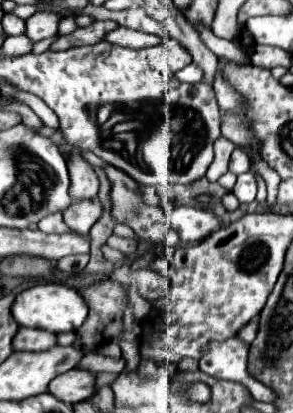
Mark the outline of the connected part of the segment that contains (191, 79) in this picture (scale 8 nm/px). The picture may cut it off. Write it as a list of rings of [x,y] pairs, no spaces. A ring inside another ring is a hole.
[[[187,65],[181,71],[177,71],[177,79],[183,83],[199,83],[203,81],[203,69],[199,69],[197,65]]]

